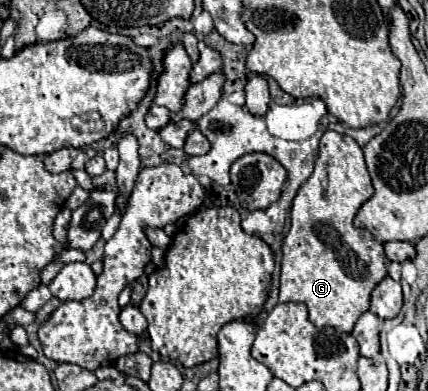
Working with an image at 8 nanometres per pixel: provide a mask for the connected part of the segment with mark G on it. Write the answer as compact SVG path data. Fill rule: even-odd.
M325 131L319 145L319 155L315 161L313 175L299 187L293 207L291 207L291 229L287 237L283 239L281 251L281 287L279 287L279 301L295 301L305 303L309 307L309 317L315 327L333 327L341 333L351 333L357 319L369 309L369 297L377 283L381 283L387 277L387 263L383 245L373 239L373 235L367 229L357 229L353 225L355 213L359 207L373 195L373 185L369 171L365 167L363 151L355 143L355 139Z

